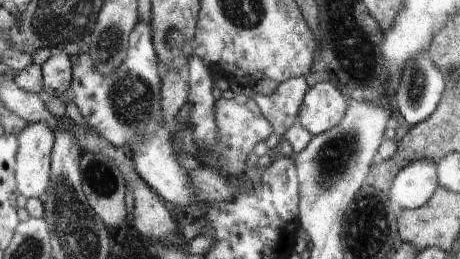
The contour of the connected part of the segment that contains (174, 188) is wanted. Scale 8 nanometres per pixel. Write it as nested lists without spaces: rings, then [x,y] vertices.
[[[138,22],[129,35],[126,59],[112,72],[105,76],[94,67],[90,54],[79,53],[78,63],[72,66],[73,80],[71,83],[74,91],[73,102],[76,103],[80,113],[86,119],[89,129],[96,132],[108,143],[123,148],[129,152],[135,161],[136,171],[140,177],[164,201],[171,201],[178,205],[189,205],[193,201],[193,189],[189,183],[188,172],[176,161],[171,148],[170,129],[161,123],[161,78],[162,71],[153,43],[152,29],[149,24]]]

